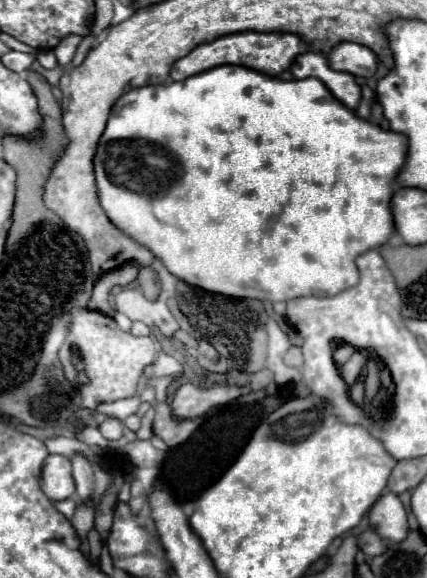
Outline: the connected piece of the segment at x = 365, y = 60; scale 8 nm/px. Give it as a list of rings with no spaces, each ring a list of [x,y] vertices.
[[[343,41],[333,51],[327,55],[331,69],[335,71],[345,71],[355,77],[371,77],[377,69],[377,57],[367,49],[365,45],[359,43],[349,43]]]

